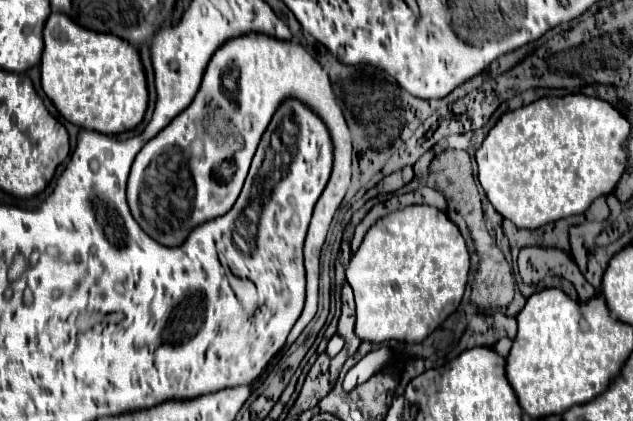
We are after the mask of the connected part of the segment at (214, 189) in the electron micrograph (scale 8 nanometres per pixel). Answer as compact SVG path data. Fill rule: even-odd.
M244 34L224 42L216 54L212 56L202 86L196 94L196 100L186 112L178 114L168 128L164 128L152 142L148 142L134 160L128 188L132 190L132 198L128 198L130 210L144 228L148 236L158 240L164 246L180 246L188 234L208 222L210 218L224 216L240 196L244 180L248 176L248 168L252 162L252 154L268 128L276 108L286 98L298 98L308 106L316 108L314 112L326 122L332 142L334 142L334 170L326 190L322 192L314 216L308 228L306 244L304 244L304 264L306 264L306 306L300 320L294 324L288 344L294 344L308 322L316 316L318 310L318 278L320 278L320 250L326 240L328 226L338 210L352 176L352 136L348 124L344 122L344 112L336 102L332 82L328 72L316 62L316 58L298 42L280 42L278 38L268 38L266 34ZM196 118L204 120L204 152L200 158L184 158L180 154L180 146L188 146L188 130L196 126ZM168 134L176 134L176 142L168 142ZM188 166L194 178L196 196L188 200Z

